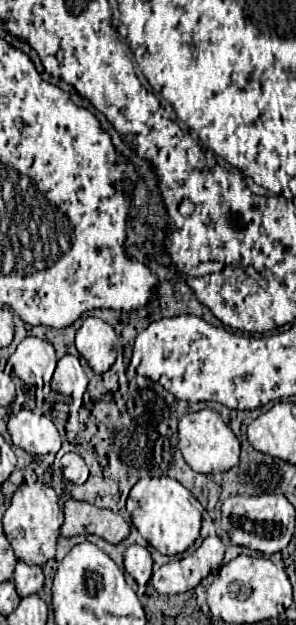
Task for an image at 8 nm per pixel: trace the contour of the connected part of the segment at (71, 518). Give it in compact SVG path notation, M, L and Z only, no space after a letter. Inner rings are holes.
M67 500L63 510L65 510L65 528L63 528L65 532L61 536L75 536L77 528L69 528L69 526L77 526L77 524L81 524L87 534L97 534L113 544L129 536L129 524L117 512L79 500ZM67 530L71 530L71 534L67 534Z

